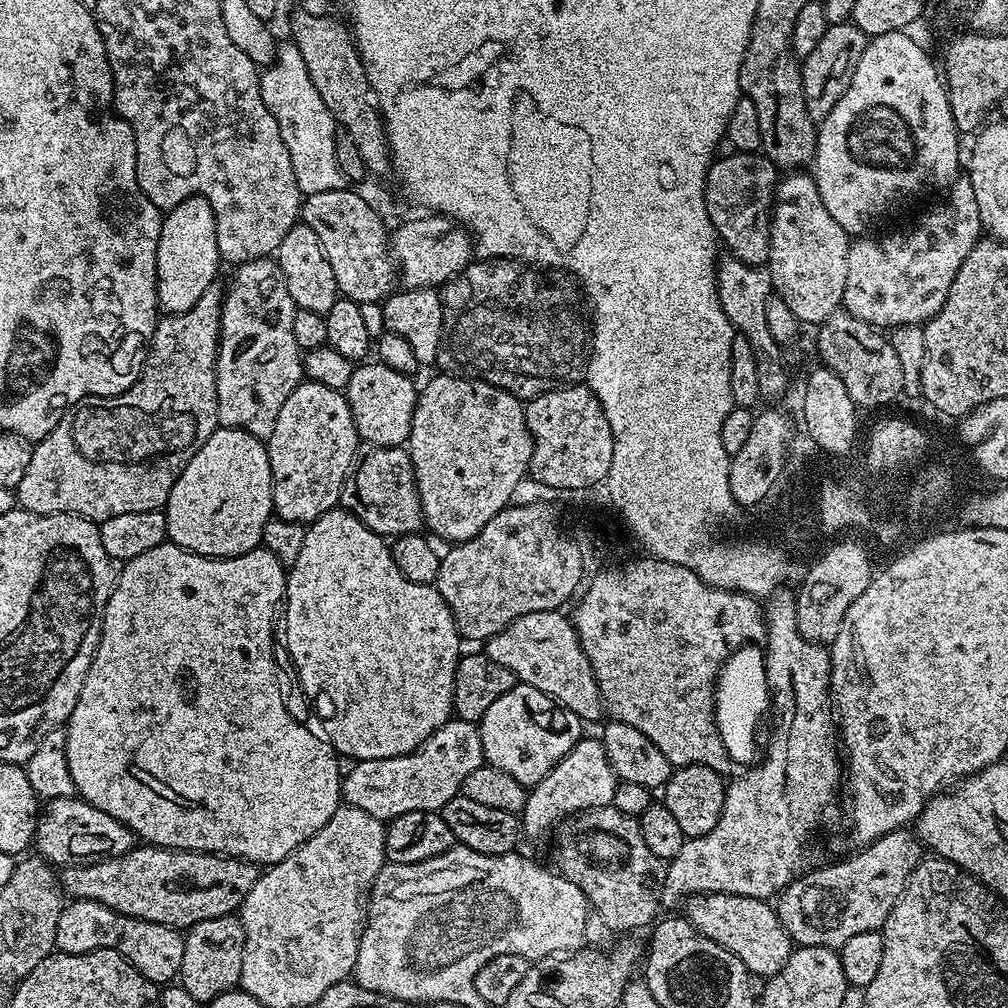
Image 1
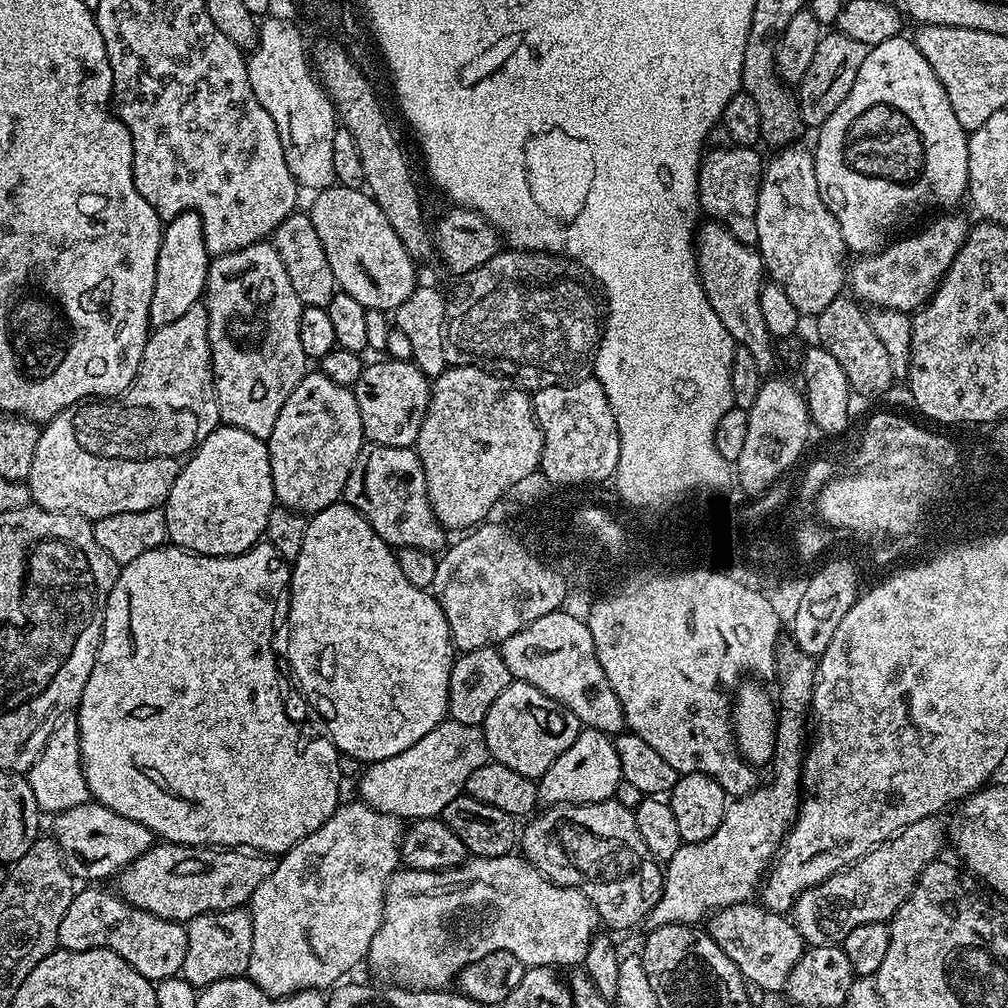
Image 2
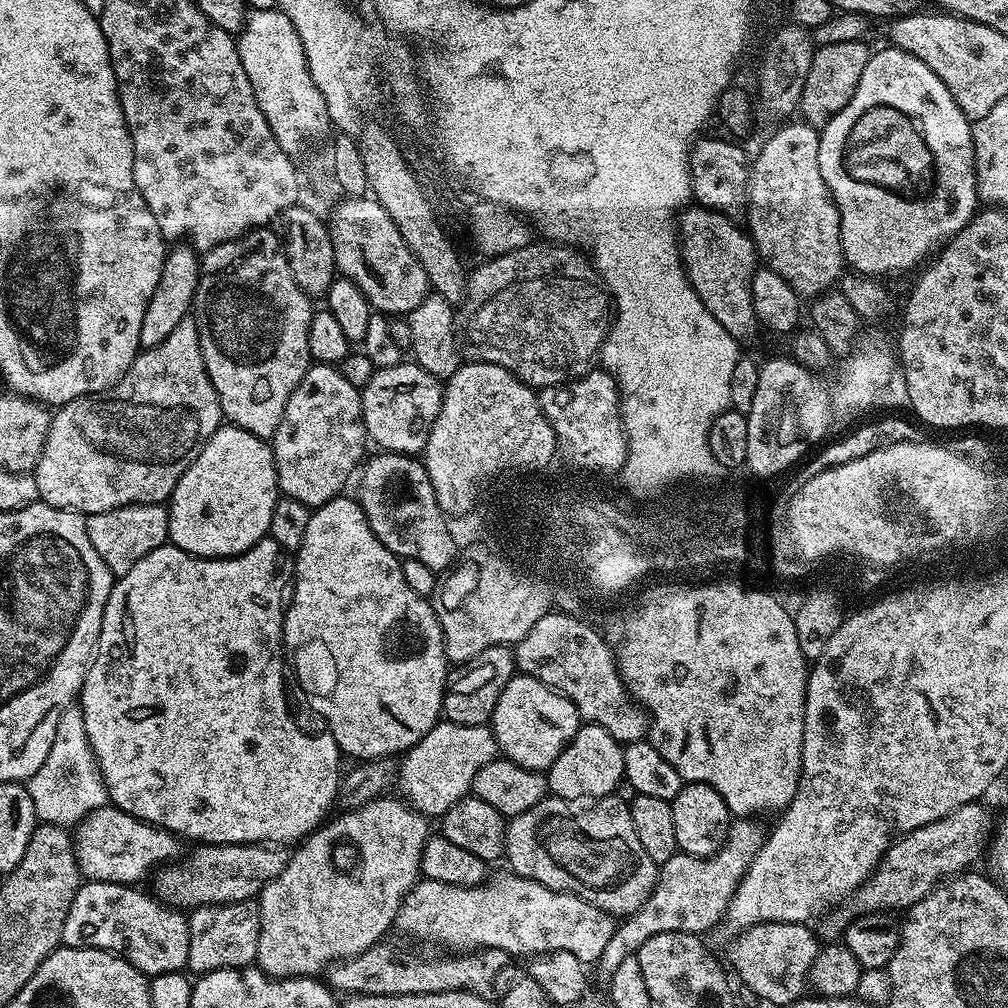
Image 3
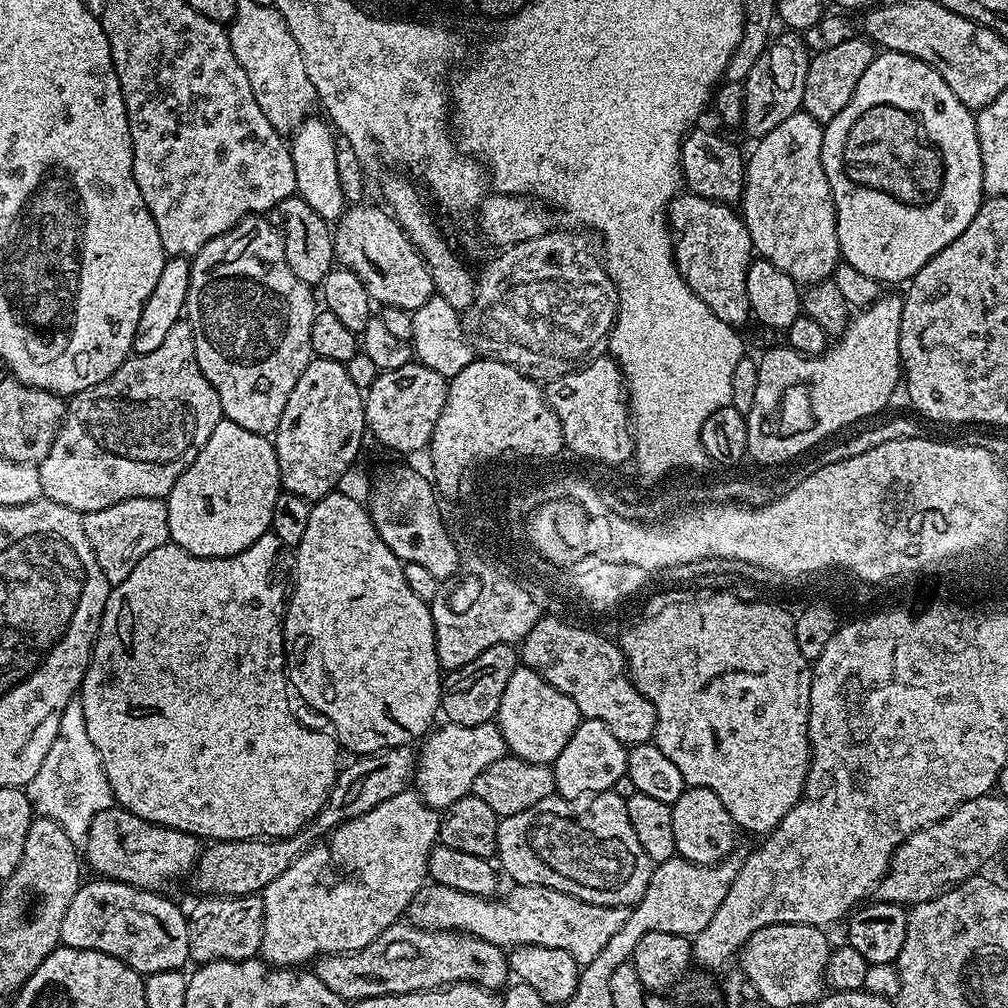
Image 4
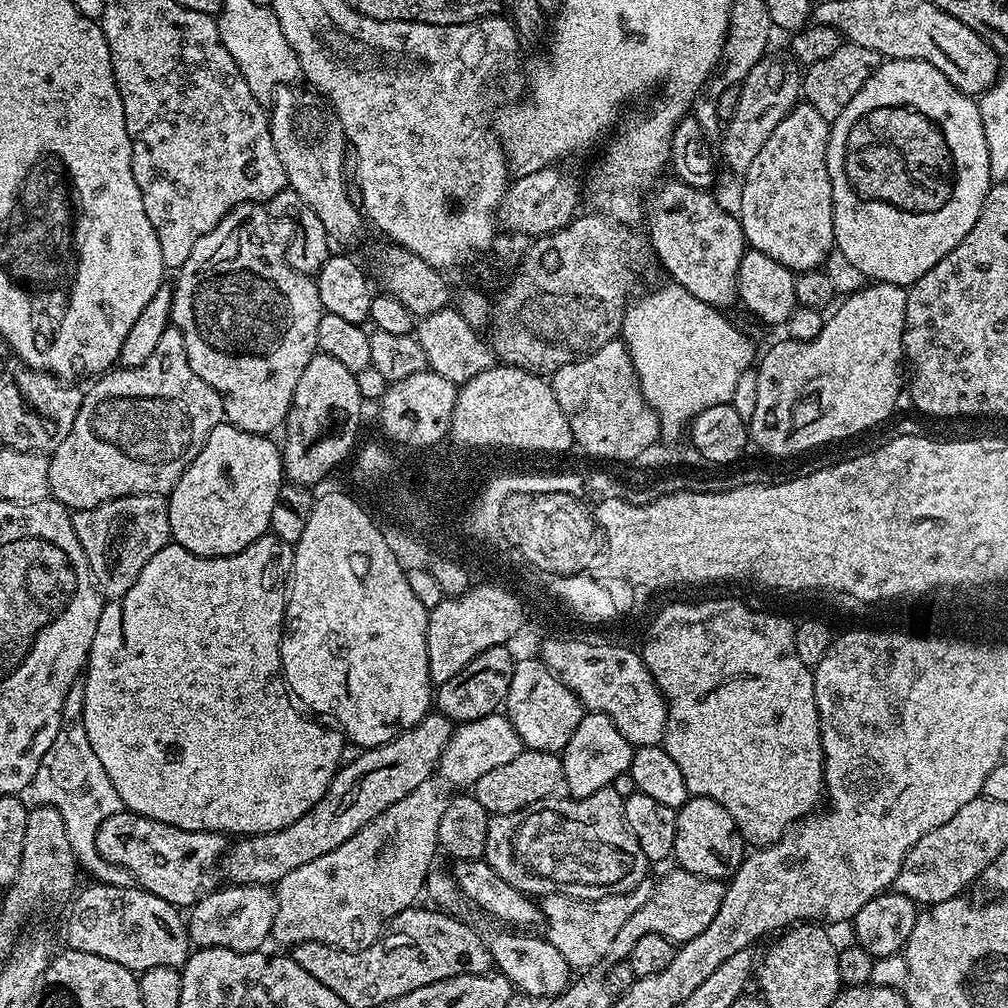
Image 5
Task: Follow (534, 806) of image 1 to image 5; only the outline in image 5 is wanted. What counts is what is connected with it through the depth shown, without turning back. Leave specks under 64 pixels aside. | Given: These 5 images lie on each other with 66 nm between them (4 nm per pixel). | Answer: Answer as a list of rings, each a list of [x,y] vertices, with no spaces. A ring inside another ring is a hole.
[[[585,711],[580,719],[578,730],[574,730],[570,742],[562,753],[568,787],[567,795],[581,800],[598,790],[611,786],[614,778],[618,778],[618,774],[631,769],[633,751],[634,745],[626,742],[626,738],[622,738],[618,726],[614,726],[614,722],[606,718],[606,714]]]

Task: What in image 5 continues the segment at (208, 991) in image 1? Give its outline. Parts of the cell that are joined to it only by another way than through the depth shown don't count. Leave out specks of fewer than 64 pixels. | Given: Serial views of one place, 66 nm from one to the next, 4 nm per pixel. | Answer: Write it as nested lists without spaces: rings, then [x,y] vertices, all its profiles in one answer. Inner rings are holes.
[[[262,884],[220,886],[192,905],[187,913],[188,938],[196,948],[259,952],[265,947],[264,943],[269,943],[275,913],[276,893],[271,887]]]

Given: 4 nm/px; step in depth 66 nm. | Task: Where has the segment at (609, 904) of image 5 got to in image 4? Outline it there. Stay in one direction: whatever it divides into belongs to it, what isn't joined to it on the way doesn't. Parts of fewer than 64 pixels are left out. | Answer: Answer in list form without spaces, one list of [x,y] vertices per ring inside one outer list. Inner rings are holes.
[[[429,883],[412,899],[406,916],[425,930],[462,932],[494,942],[505,950],[524,948],[527,944],[566,950],[580,966],[594,962],[606,942],[610,942],[628,920],[627,908],[604,908],[546,886],[518,884],[509,889],[504,897],[489,898]]]

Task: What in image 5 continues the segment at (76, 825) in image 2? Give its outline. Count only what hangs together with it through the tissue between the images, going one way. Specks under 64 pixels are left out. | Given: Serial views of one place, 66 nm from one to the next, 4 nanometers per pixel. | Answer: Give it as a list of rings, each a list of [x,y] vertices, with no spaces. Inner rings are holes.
[[[122,810],[102,822],[96,845],[98,854],[102,854],[106,862],[130,870],[139,887],[175,904],[177,909],[188,910],[206,894],[216,891],[216,876],[218,880],[226,851],[224,840],[219,832],[182,830],[178,826],[140,816],[137,812]]]

